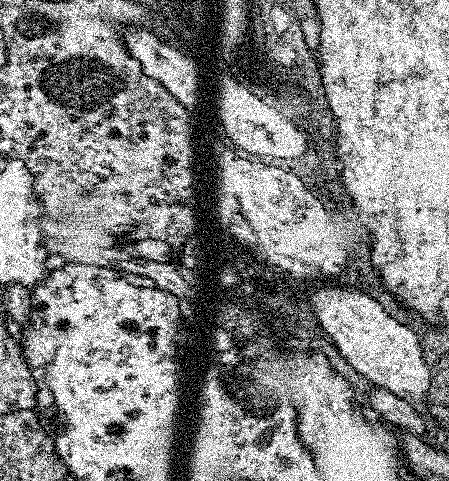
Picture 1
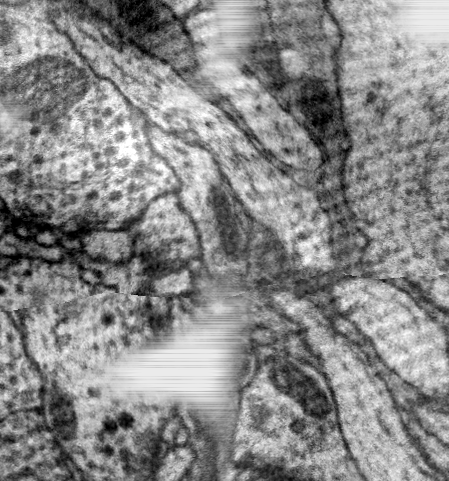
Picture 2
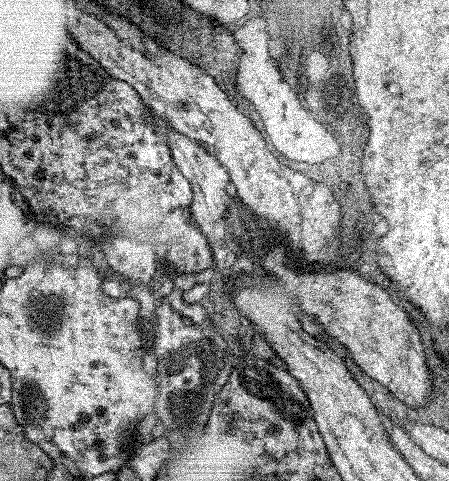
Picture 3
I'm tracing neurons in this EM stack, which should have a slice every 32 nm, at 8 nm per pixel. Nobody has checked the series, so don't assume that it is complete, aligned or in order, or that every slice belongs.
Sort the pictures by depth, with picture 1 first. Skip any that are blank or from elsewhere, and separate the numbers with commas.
1, 2, 3

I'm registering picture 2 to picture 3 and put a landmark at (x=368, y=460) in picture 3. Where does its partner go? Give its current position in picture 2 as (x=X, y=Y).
(x=382, y=451)

